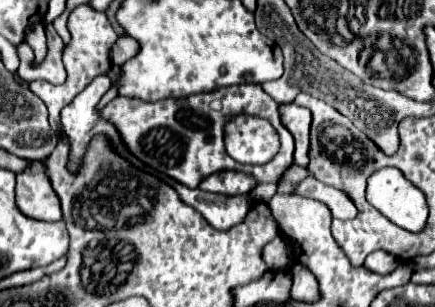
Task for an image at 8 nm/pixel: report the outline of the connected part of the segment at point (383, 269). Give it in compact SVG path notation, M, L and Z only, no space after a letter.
M384 250L368 254L368 258L364 262L366 268L370 268L370 270L374 270L378 274L390 274L398 264L400 264L400 260L396 256L392 256L392 254L384 252Z

